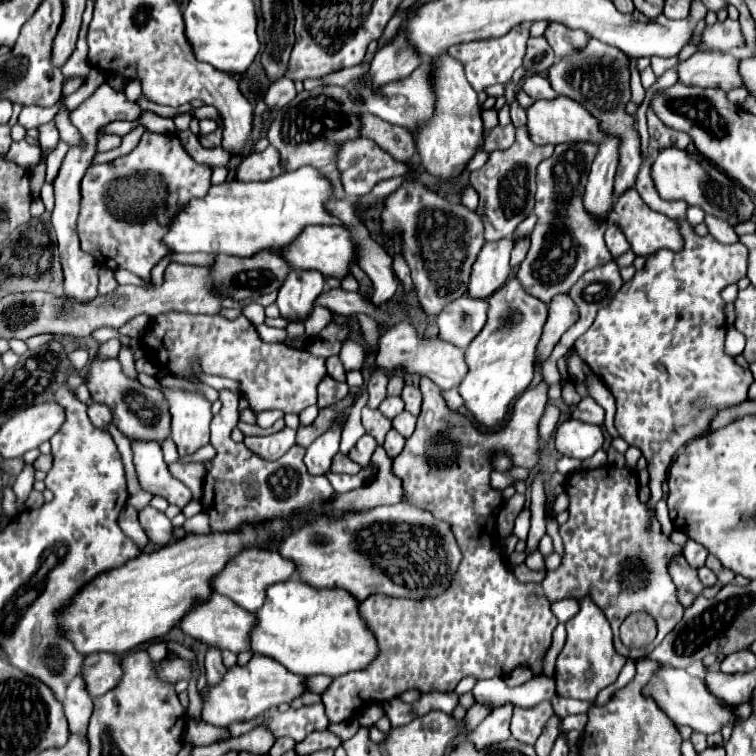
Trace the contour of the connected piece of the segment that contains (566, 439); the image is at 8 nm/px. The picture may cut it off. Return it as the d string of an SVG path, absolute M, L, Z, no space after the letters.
M580 420L562 422L554 438L556 438L556 450L562 456L576 458L576 460L590 458L604 442L600 426L580 422Z

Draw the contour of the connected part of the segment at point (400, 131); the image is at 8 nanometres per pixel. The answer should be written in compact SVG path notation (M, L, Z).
M364 112L360 122L364 122L364 132L362 134L366 138L374 140L388 154L392 154L392 158L404 162L404 160L412 160L416 156L414 138L406 128L392 126L392 124L384 122L382 118L372 116L370 112Z

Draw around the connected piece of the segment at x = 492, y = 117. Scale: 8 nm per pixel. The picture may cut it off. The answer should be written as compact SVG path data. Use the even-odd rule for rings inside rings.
M495 108L482 110L481 117L484 124L484 132L490 132L494 126L498 125L498 111Z

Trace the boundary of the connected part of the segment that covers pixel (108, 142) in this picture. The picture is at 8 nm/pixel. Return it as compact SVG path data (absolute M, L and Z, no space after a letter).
M104 134L100 138L100 144L98 144L98 152L108 152L112 148L118 148L122 144L122 138L116 136L116 134Z

